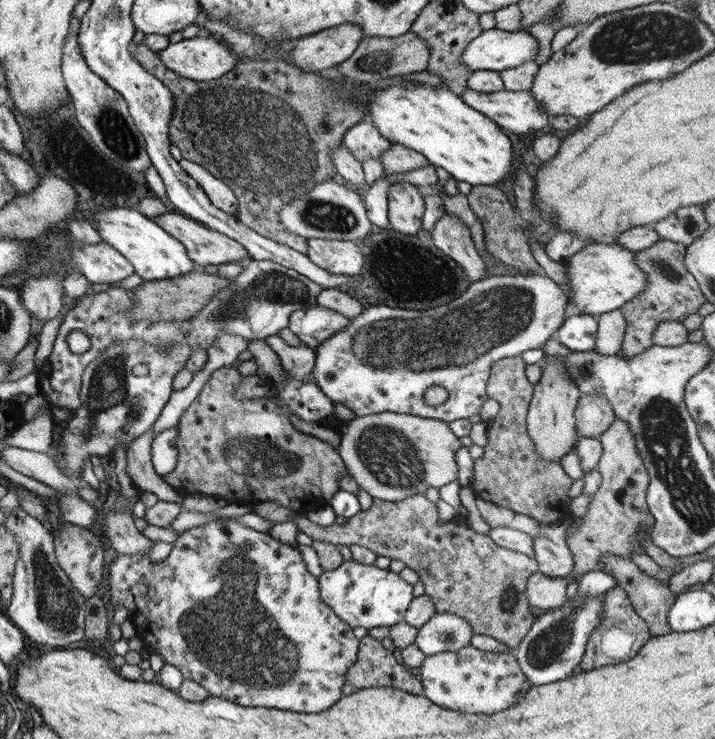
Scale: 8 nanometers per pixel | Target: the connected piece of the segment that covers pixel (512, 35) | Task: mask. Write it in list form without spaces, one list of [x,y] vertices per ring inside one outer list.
[[[482,31],[463,52],[469,69],[500,72],[516,68],[538,54],[538,39],[526,31]]]

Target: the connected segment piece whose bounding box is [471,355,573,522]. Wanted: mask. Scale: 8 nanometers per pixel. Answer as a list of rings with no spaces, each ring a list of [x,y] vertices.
[[[518,355],[502,358],[490,368],[487,396],[496,399],[500,409],[496,417],[488,423],[489,438],[483,446],[483,457],[473,462],[474,481],[471,488],[482,500],[500,503],[504,508],[512,510],[526,508],[526,512],[518,514],[526,514],[538,522],[552,522],[571,517],[569,492],[573,480],[566,474],[560,462],[543,459],[528,436],[526,417],[533,397],[533,385],[526,377],[526,366]]]

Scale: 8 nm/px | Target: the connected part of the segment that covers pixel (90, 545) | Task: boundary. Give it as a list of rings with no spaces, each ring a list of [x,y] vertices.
[[[61,523],[60,527],[53,530],[47,527],[54,539],[55,557],[62,571],[68,575],[74,588],[87,599],[93,597],[104,577],[105,545],[93,530],[76,526],[72,523]]]

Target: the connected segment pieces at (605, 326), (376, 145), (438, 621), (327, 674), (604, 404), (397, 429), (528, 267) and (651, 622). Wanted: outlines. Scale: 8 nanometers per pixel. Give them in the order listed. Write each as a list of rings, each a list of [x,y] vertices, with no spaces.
[[[620,309],[606,312],[597,317],[598,331],[595,340],[596,353],[614,355],[621,351],[626,331],[626,320]]]
[[[362,120],[345,132],[342,145],[346,145],[363,164],[366,159],[379,159],[382,152],[387,151],[393,142],[382,136],[370,120]]]
[[[436,612],[418,629],[414,643],[425,656],[430,656],[458,650],[470,644],[473,635],[473,630],[465,618],[447,612]]]
[[[226,518],[212,521],[202,527],[194,527],[179,534],[170,555],[158,564],[153,564],[148,554],[119,554],[110,559],[108,573],[108,594],[115,608],[118,603],[128,609],[129,620],[137,630],[144,648],[160,654],[166,664],[176,666],[186,680],[193,680],[208,690],[210,696],[220,697],[244,707],[264,707],[282,711],[318,714],[325,712],[342,696],[348,669],[357,661],[359,640],[354,637],[353,627],[343,620],[321,599],[320,579],[308,572],[297,546],[286,545],[269,535],[246,527]]]
[[[592,393],[579,398],[575,410],[579,437],[599,439],[614,419],[613,406],[604,393]]]
[[[378,412],[355,418],[344,428],[345,431],[340,434],[339,455],[358,486],[367,490],[373,497],[390,502],[399,501],[425,493],[429,488],[440,488],[458,478],[458,465],[454,456],[462,447],[462,443],[452,433],[449,424],[442,420],[395,412]]]
[[[476,185],[471,188],[467,194],[469,205],[471,206],[474,216],[480,220],[484,232],[484,242],[488,256],[493,260],[499,260],[511,268],[519,268],[525,274],[545,275],[543,266],[534,258],[531,253],[529,238],[524,235],[522,227],[516,223],[516,206],[508,201],[508,196],[492,186]]]
[[[604,555],[599,564],[601,564],[599,566],[600,571],[612,575],[617,582],[616,585],[627,592],[634,610],[646,621],[652,636],[659,637],[673,632],[669,625],[667,614],[674,604],[676,596],[673,596],[673,592],[667,586],[660,580],[647,576],[631,558],[627,559],[625,556]]]

